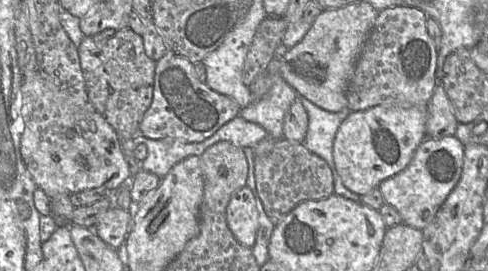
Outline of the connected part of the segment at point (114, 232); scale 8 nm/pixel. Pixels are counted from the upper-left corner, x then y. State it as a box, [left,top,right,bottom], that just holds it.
[93,208,132,248]

